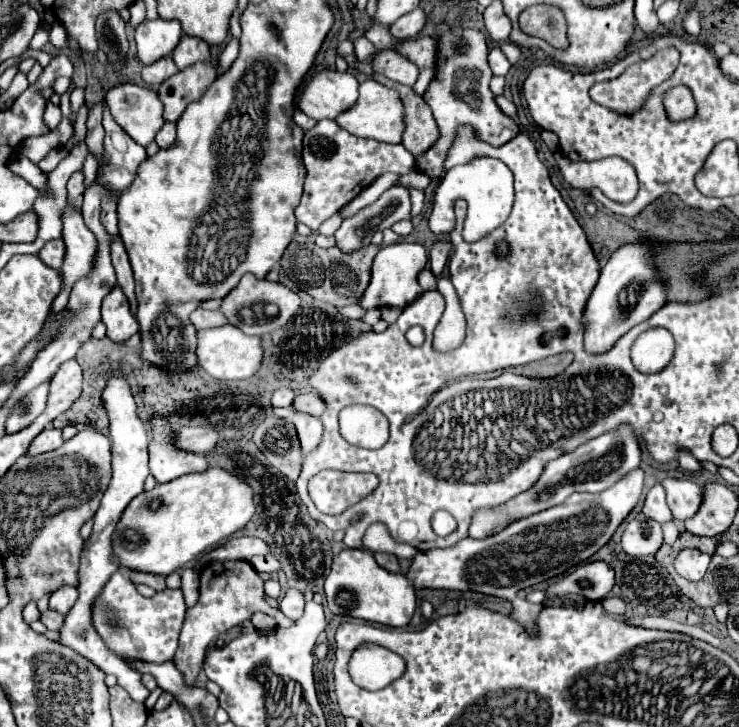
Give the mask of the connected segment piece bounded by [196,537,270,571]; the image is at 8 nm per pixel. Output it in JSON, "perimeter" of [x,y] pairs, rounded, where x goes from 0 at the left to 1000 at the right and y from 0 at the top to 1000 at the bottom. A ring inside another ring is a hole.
{"perimeter":[[[325,739],[325,741],[317,741],[290,758],[284,758],[281,763],[276,763],[276,769],[265,777],[265,783],[271,785],[271,780],[279,777],[284,769],[333,769],[333,772],[338,772],[344,763],[360,763],[360,761],[365,761],[365,752],[355,741]]]}

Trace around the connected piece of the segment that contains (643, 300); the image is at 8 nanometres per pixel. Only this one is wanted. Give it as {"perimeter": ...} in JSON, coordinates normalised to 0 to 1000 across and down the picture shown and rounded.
{"perimeter":[[[844,337],[825,354],[820,367],[812,373],[812,384],[788,431],[793,486],[823,486],[844,458],[850,458],[858,447],[874,442],[885,428],[899,420],[901,400],[890,389],[885,370],[877,367],[871,354],[874,348],[877,343],[869,337]]]}

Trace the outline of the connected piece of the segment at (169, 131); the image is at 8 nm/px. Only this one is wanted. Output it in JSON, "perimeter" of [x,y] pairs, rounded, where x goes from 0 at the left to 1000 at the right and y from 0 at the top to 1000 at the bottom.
{"perimeter":[[[222,169],[222,175],[211,186],[214,202],[225,205],[225,202],[235,199],[235,194],[238,194],[238,169]]]}

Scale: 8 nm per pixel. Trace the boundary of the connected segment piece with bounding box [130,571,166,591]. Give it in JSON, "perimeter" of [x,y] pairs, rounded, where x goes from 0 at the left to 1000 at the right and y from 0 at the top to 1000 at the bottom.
{"perimeter":[[[176,785],[176,794],[179,794],[179,799],[181,799],[181,802],[195,802],[195,805],[200,805],[200,807],[211,810],[211,813],[225,810],[222,794],[217,794],[217,791],[187,791],[184,785],[181,785],[181,788]]]}

